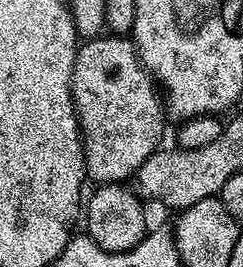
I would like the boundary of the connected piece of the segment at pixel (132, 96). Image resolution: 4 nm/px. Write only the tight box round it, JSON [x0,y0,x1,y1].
[72,33,168,184]

